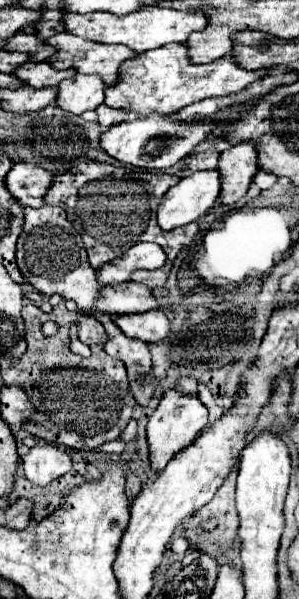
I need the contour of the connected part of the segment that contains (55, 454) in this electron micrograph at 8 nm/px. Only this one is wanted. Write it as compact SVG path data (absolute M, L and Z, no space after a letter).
M55 444L33 446L21 464L27 480L35 486L49 486L53 480L71 470L69 454L65 450L59 450Z

